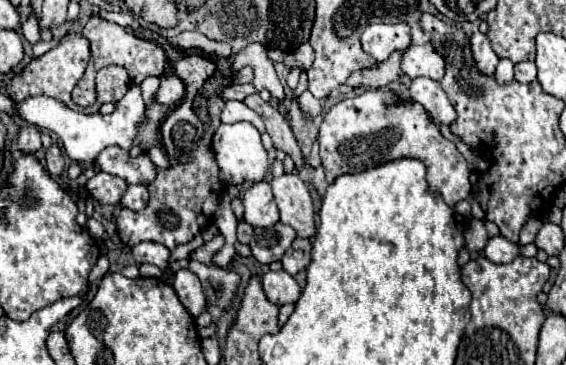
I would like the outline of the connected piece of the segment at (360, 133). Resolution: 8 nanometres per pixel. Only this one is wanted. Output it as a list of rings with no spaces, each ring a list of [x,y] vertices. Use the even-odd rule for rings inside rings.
[[[367,90],[355,98],[337,102],[329,114],[325,114],[317,140],[327,182],[333,184],[341,174],[357,174],[397,158],[417,158],[427,168],[429,192],[441,194],[449,206],[467,200],[471,184],[469,166],[463,154],[453,142],[441,136],[439,128],[421,104],[413,102],[413,106],[393,106],[393,98],[397,98],[397,92],[393,90]]]

